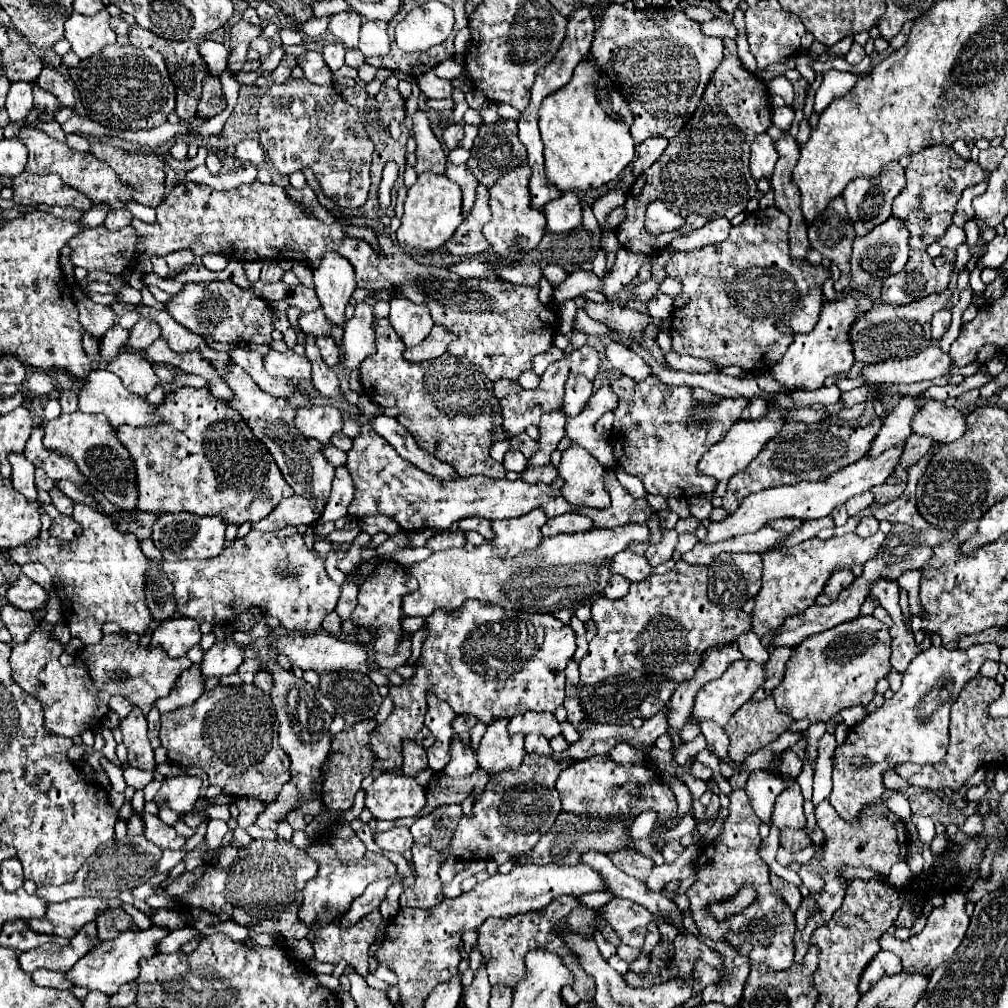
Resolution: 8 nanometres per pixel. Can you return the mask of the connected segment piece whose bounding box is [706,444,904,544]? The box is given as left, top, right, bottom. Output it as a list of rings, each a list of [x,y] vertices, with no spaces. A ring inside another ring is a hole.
[[[900,444],[898,448],[890,448],[886,452],[882,452],[878,458],[868,460],[862,458],[846,468],[840,468],[838,472],[834,472],[832,476],[828,476],[826,480],[818,480],[818,482],[798,482],[798,484],[790,484],[790,486],[774,486],[774,488],[766,488],[762,492],[750,494],[744,498],[742,506],[730,514],[726,520],[722,522],[712,522],[708,526],[708,536],[706,536],[706,544],[714,544],[738,534],[746,534],[746,532],[756,532],[758,528],[762,528],[768,520],[774,518],[800,518],[800,520],[808,520],[808,518],[824,518],[828,514],[832,514],[832,510],[840,504],[844,504],[848,498],[858,496],[878,484],[882,484],[890,472],[894,472],[894,466],[900,460],[904,444]]]

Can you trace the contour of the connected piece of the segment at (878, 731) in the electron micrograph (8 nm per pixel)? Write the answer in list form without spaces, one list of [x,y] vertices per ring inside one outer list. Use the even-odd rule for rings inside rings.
[[[978,644],[966,650],[950,650],[946,646],[922,650],[904,672],[902,688],[890,700],[886,700],[882,708],[868,714],[860,724],[852,726],[846,742],[834,750],[834,788],[828,798],[844,822],[856,824],[866,804],[886,798],[888,790],[882,782],[882,772],[904,762],[936,764],[944,758],[948,746],[950,706],[956,702],[964,684],[978,674],[986,660],[1000,662],[998,644]]]

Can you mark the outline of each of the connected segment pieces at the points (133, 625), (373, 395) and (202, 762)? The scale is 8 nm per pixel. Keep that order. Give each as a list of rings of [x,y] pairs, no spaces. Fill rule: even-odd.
[[[76,504],[72,518],[84,528],[74,542],[56,542],[56,538],[42,542],[40,538],[34,538],[30,544],[10,548],[10,558],[14,558],[18,566],[42,562],[50,570],[72,638],[78,638],[84,644],[98,644],[102,638],[102,624],[106,622],[116,622],[122,630],[144,636],[152,616],[150,608],[146,608],[144,592],[148,558],[140,550],[140,542],[134,536],[126,536],[112,528],[108,516],[86,504]]]
[[[376,320],[374,332],[378,350],[360,364],[364,394],[382,408],[398,406],[398,422],[406,426],[416,444],[438,460],[452,464],[462,478],[472,474],[504,478],[504,466],[490,456],[498,398],[482,368],[460,356],[450,356],[448,352],[440,358],[412,364],[402,358],[400,346],[404,344],[398,340],[388,320]]]
[[[254,684],[216,686],[214,690],[204,692],[192,706],[162,714],[160,740],[162,748],[168,752],[168,760],[184,768],[202,768],[212,786],[218,786],[236,798],[256,798],[268,804],[278,798],[282,784],[290,780],[290,758],[278,744],[278,720],[274,716],[274,706],[270,704],[270,696]]]

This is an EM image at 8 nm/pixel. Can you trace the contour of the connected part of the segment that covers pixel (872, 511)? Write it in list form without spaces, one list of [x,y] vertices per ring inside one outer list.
[[[934,448],[928,452],[928,456],[922,458],[922,462],[914,470],[910,468],[910,472],[908,472],[908,486],[902,492],[902,496],[898,496],[894,502],[888,502],[888,504],[874,502],[864,512],[860,512],[858,516],[854,516],[852,520],[858,522],[864,516],[874,516],[876,520],[888,520],[892,524],[894,522],[906,522],[906,524],[910,524],[914,528],[920,528],[920,530],[928,528],[930,526],[928,520],[918,512],[918,506],[916,506],[916,482],[918,482],[920,474],[926,470],[932,452],[934,452]]]

